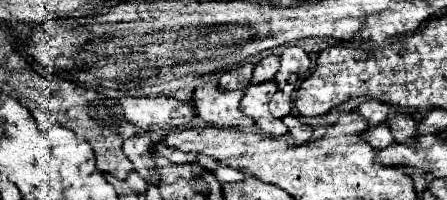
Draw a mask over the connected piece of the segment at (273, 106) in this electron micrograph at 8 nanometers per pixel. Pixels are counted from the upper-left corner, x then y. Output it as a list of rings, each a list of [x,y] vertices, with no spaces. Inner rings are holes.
[[[292,89],[288,91],[278,91],[272,101],[270,101],[270,113],[278,119],[286,117],[292,113]]]

